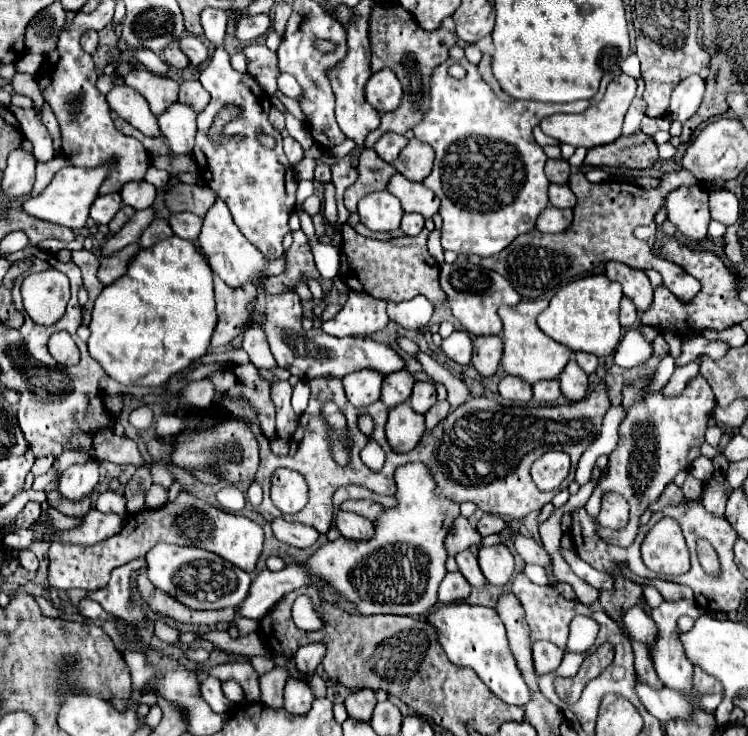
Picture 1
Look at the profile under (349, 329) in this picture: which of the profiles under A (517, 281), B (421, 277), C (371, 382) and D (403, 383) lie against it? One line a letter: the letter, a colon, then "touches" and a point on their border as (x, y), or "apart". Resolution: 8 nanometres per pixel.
A: apart
B: touches (369, 295)
C: apart
D: apart

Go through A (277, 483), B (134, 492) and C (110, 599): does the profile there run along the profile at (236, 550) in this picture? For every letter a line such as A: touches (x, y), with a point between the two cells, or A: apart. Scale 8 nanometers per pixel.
A: apart
B: touches (137, 511)
C: touches (113, 571)

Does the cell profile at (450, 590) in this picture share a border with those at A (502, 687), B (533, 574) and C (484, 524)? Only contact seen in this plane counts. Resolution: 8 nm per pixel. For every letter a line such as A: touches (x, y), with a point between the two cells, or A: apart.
A: touches (452, 602)
B: apart
C: apart

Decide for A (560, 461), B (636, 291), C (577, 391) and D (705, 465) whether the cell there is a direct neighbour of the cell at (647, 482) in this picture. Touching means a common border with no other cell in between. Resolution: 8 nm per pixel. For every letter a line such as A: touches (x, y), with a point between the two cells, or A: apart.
A: apart
B: apart
C: apart
D: touches (693, 461)

